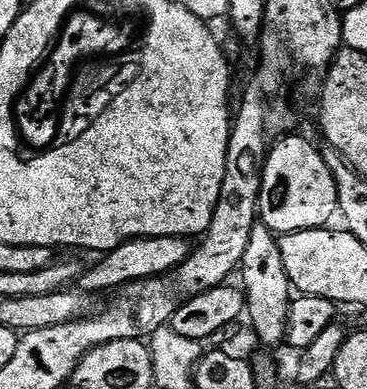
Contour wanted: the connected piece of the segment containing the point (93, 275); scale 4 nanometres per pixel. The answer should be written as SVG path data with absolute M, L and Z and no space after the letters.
M153 236L152 238L128 238L116 250L104 253L100 262L88 265L77 286L88 296L103 294L106 290L122 291L132 282L147 282L151 278L163 278L176 270L190 256L193 246L186 238L177 236Z

